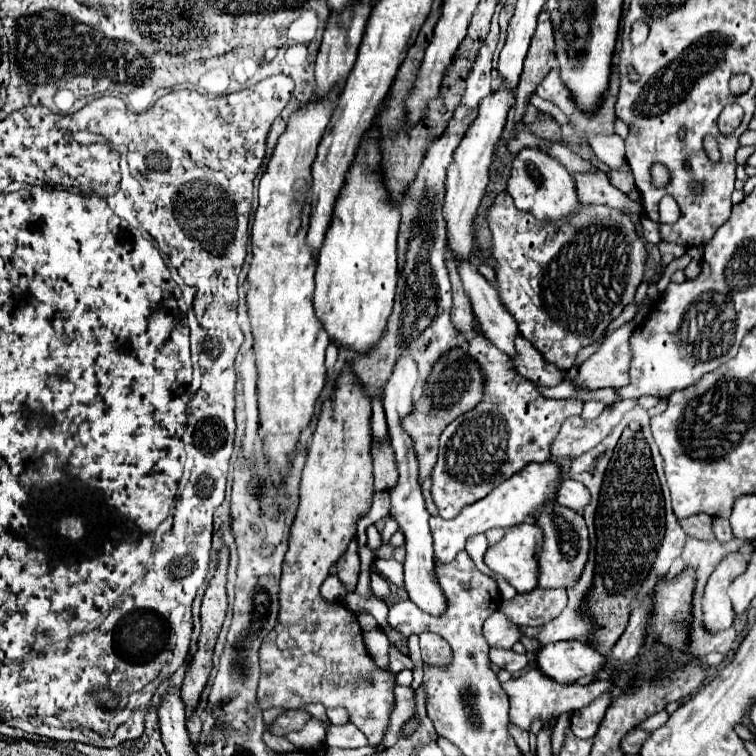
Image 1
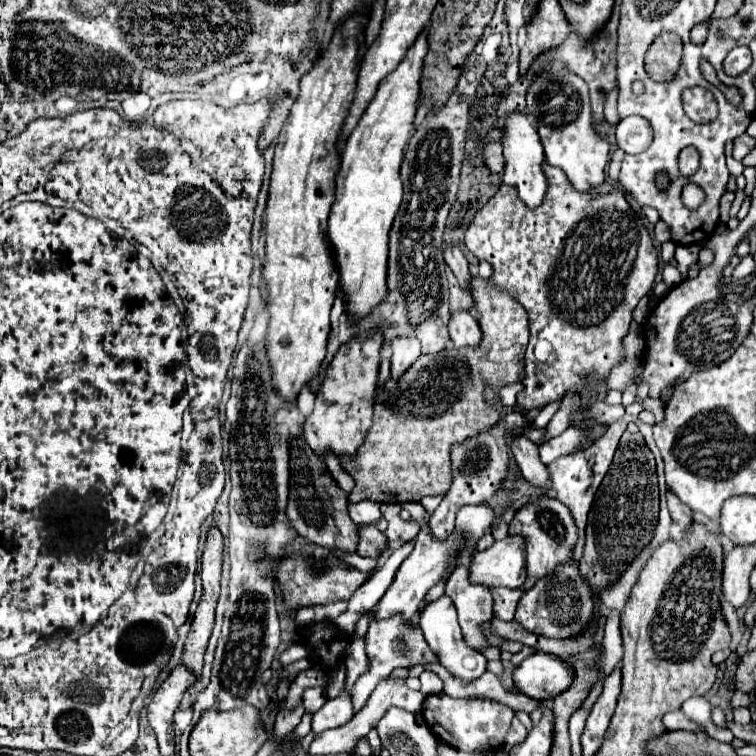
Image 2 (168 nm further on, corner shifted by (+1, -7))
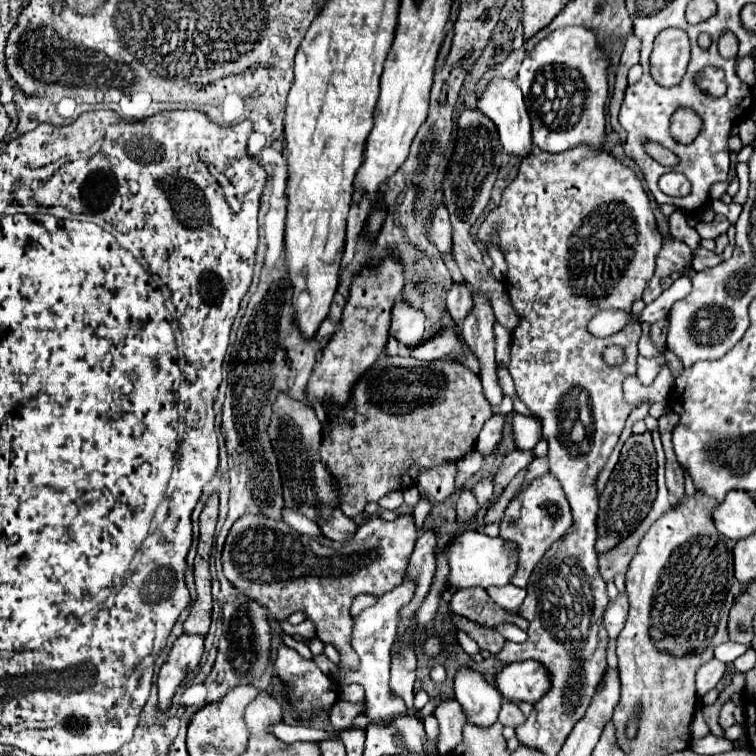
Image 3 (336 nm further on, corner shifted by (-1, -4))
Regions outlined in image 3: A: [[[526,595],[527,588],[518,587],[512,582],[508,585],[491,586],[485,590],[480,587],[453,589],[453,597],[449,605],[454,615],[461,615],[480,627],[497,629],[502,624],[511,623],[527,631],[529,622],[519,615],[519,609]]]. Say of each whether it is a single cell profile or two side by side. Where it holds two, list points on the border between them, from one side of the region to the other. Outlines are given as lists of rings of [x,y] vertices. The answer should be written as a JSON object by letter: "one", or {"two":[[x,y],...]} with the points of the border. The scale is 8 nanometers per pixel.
{"A":{"two":[[486,590],[487,594],[501,608],[514,616],[518,615]]}}

